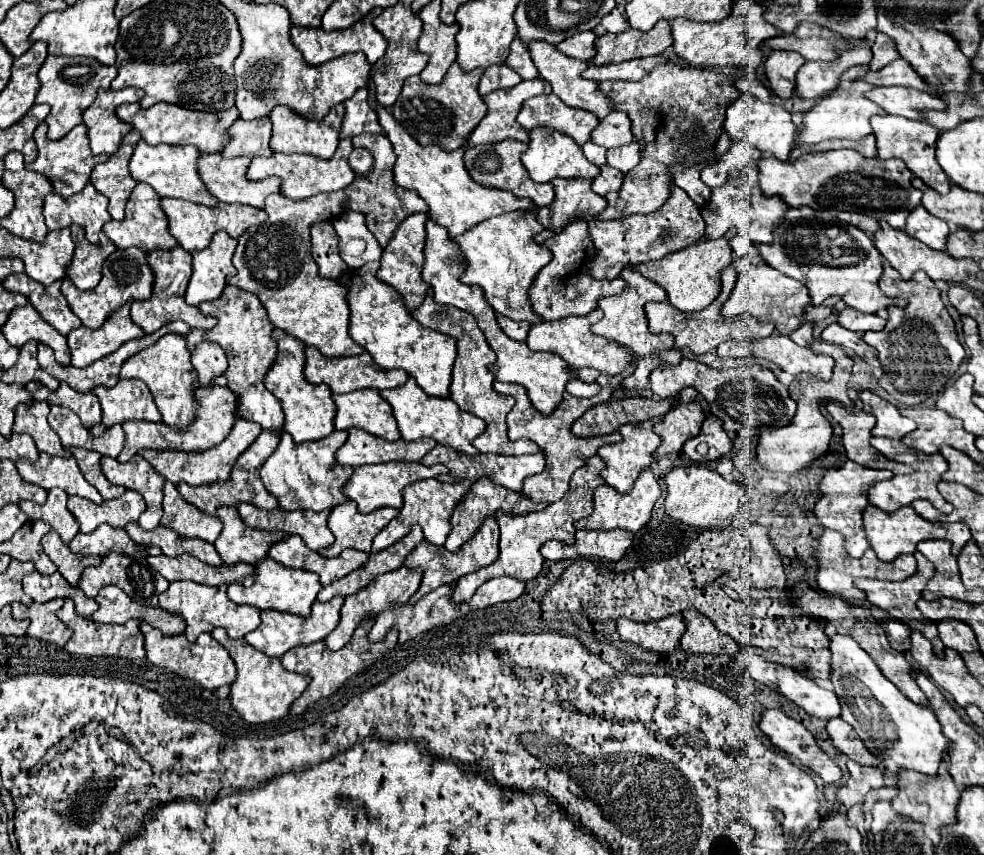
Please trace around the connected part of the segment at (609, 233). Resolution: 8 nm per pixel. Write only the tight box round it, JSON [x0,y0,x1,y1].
[589,184,705,280]

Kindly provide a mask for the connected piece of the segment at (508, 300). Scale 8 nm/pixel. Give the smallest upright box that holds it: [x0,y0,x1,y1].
[453,210,551,324]

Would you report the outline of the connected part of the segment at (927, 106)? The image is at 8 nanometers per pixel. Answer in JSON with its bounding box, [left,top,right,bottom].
[865,86,945,120]

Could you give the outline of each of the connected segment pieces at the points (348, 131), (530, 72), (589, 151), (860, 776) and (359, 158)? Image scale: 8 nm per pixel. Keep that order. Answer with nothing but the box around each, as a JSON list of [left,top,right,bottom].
[[341,88,383,138],[505,38,537,80],[583,140,605,166],[845,760,883,802],[349,148,373,176]]

